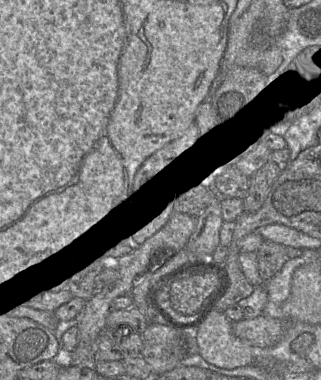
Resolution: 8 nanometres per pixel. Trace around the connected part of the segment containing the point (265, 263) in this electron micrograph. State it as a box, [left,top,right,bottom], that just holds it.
[256,240,303,281]

